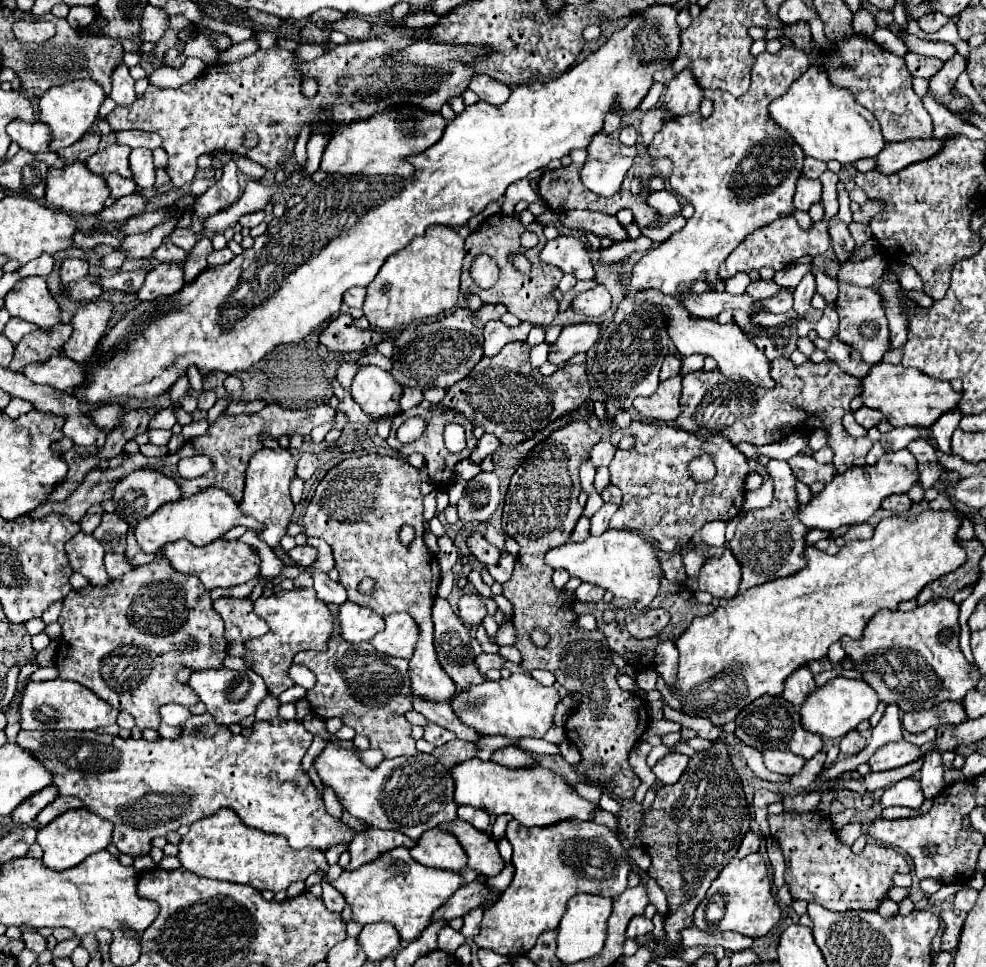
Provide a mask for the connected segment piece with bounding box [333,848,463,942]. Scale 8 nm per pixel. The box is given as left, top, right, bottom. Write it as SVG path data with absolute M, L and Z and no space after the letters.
M395 848L393 852L385 852L385 856L379 856L373 864L365 864L357 870L345 870L333 886L345 896L347 904L353 908L353 920L359 924L371 924L371 922L391 922L397 932L401 934L403 942L413 942L421 936L421 932L431 924L435 910L439 910L447 898L463 886L463 876L453 870L437 870L429 866L421 866L415 862L407 848Z

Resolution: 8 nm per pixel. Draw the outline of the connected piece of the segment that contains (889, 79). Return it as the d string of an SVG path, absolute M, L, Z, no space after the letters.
M853 36L843 40L837 46L835 54L825 54L825 66L831 82L851 88L855 100L877 118L881 134L887 142L905 142L911 138L927 138L933 134L931 116L927 114L921 98L911 86L913 76L909 76L903 58L883 50L871 38Z

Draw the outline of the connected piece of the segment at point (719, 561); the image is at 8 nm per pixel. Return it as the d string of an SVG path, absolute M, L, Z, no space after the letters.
M725 550L721 558L707 560L699 574L699 590L705 590L715 598L733 598L739 590L739 582L741 566L733 560L729 550Z

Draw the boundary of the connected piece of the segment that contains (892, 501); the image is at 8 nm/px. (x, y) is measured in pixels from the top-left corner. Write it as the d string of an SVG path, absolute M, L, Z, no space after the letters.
M907 494L905 496L889 496L889 500L885 500L885 504L881 508L897 512L897 514L903 514L905 510L911 508L911 500L909 500Z

